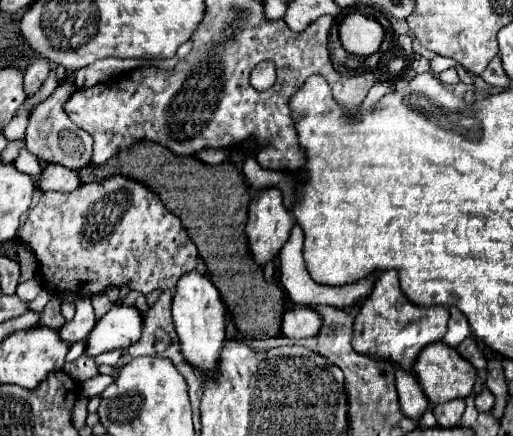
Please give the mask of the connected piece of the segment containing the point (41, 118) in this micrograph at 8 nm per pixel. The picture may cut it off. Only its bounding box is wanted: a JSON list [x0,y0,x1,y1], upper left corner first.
[26,78,92,166]

